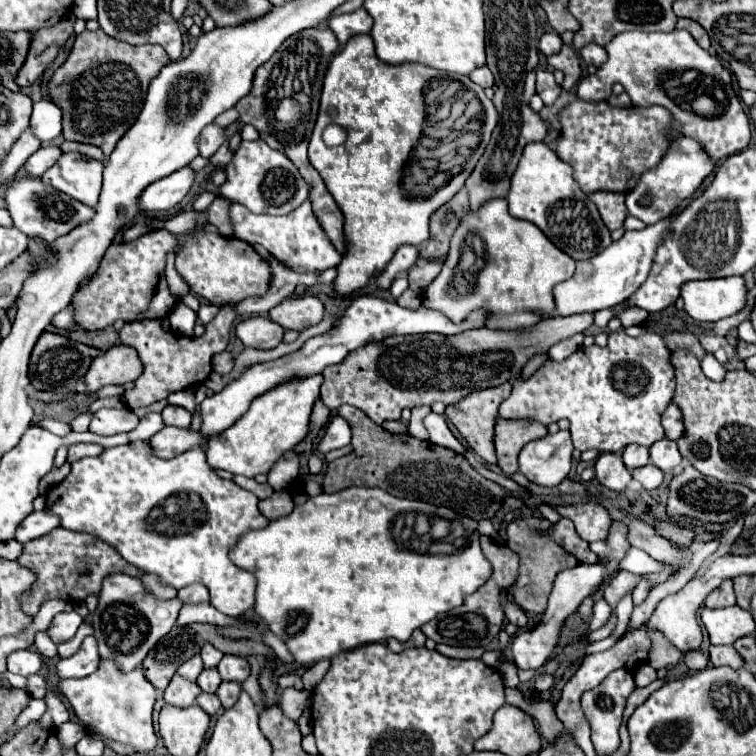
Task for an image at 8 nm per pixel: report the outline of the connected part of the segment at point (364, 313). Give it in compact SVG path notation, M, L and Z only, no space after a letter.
M363 295L357 297L351 307L345 311L345 315L337 321L337 327L333 327L331 331L327 331L325 335L317 335L311 337L309 341L305 341L305 345L289 355L283 355L275 361L267 361L267 363L257 363L251 365L249 369L245 369L245 373L237 379L233 379L223 391L215 393L213 397L207 397L201 403L201 417L203 417L203 425L201 425L201 433L221 433L227 427L231 427L251 405L251 401L265 393L267 389L271 389L273 385L279 385L291 377L309 377L315 373L321 373L327 365L335 365L341 363L345 359L347 353L371 343L371 341L383 341L385 337L393 337L393 335L415 335L415 333L443 333L443 335L453 335L453 333L461 333L467 329L477 329L483 327L485 321L485 311L475 311L465 323L461 325L453 325L443 313L439 311L429 311L425 307L419 307L417 311L411 309L403 309L393 301L385 301L379 297L371 297L371 295Z

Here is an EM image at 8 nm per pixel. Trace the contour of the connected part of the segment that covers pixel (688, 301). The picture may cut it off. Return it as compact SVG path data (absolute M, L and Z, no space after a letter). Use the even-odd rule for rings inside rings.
M743 277L687 281L681 287L685 311L697 323L715 323L743 309L747 297Z

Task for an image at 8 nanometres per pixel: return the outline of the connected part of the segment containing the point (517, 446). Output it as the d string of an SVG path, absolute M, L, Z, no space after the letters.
M521 419L521 421L497 421L495 425L495 453L497 467L503 475L511 477L517 471L517 455L529 441L541 439L547 435L547 427Z

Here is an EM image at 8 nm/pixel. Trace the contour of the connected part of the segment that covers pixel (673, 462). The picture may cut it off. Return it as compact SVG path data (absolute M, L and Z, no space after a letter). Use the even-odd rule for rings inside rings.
M661 439L655 445L651 445L649 451L651 451L651 463L655 467L659 467L661 471L671 471L673 467L677 467L681 463L681 453L679 453L675 441Z

